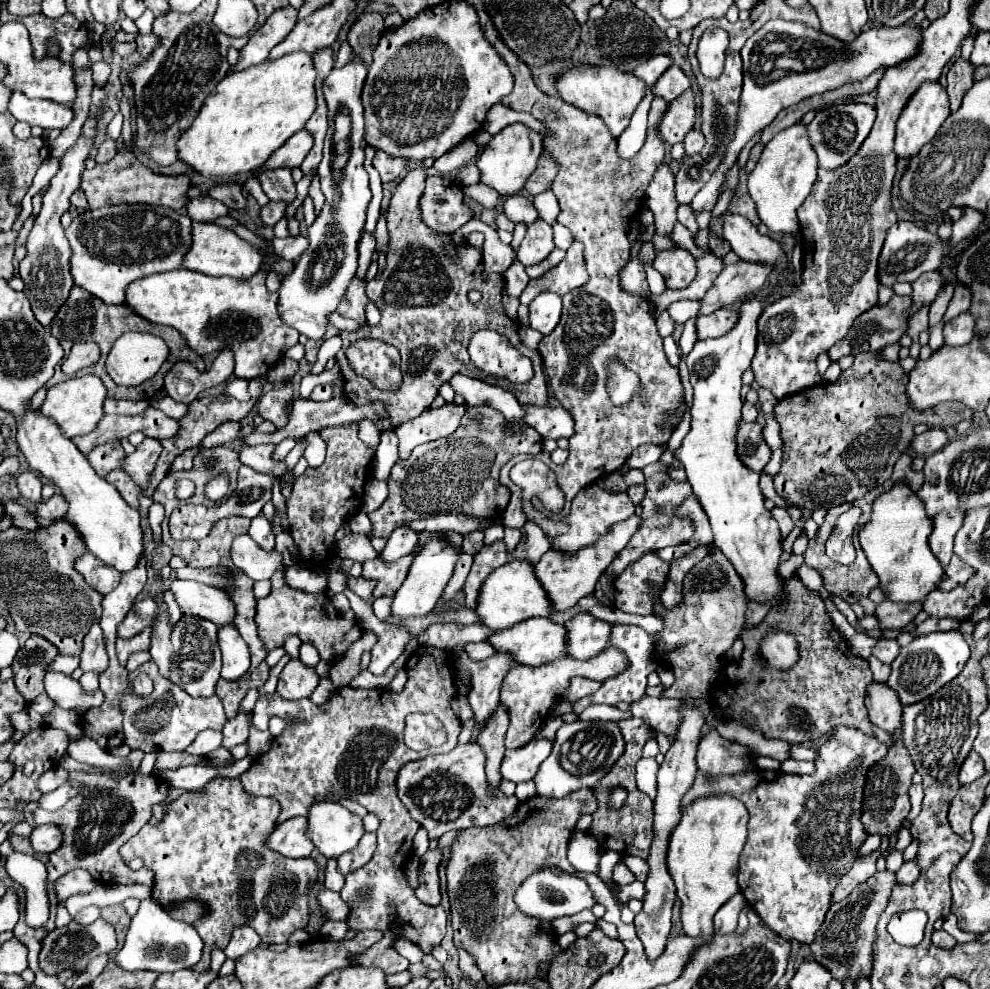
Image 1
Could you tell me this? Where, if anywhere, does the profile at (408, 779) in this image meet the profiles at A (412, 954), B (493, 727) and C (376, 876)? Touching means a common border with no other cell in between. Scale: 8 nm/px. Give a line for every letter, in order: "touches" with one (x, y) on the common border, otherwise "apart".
A: apart
B: touches (484, 767)
C: touches (401, 800)

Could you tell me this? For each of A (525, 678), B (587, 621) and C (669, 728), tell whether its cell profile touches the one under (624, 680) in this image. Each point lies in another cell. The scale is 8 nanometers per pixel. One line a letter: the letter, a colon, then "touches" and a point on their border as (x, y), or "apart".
A: touches (621, 670)
B: touches (608, 635)
C: touches (637, 700)

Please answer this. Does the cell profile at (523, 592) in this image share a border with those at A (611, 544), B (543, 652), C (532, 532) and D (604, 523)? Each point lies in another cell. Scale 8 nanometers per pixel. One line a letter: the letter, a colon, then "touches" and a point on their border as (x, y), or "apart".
A: touches (541, 587)
B: touches (521, 621)
C: touches (521, 561)
D: apart

